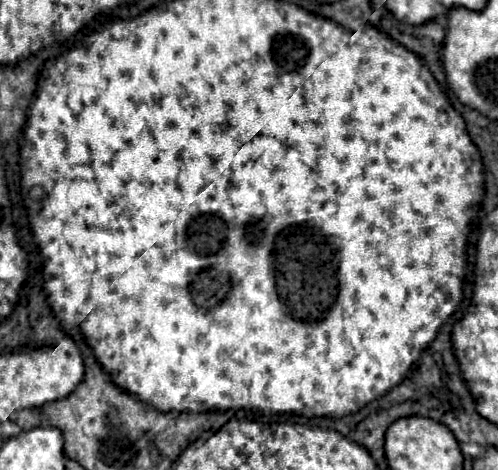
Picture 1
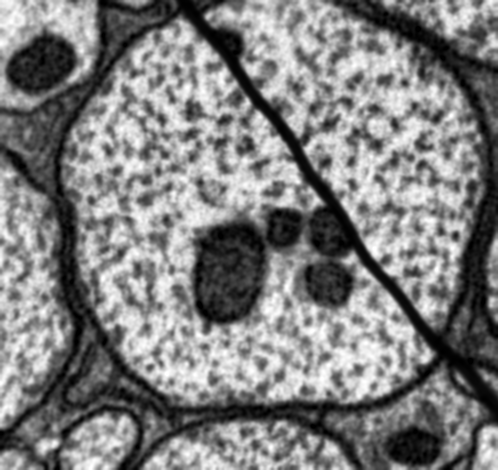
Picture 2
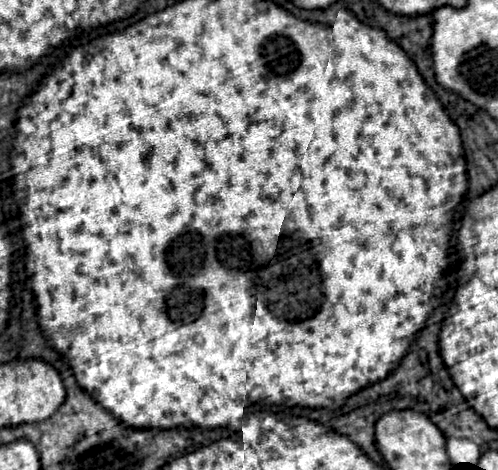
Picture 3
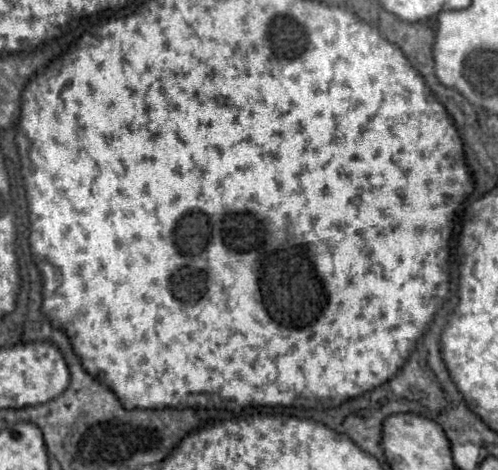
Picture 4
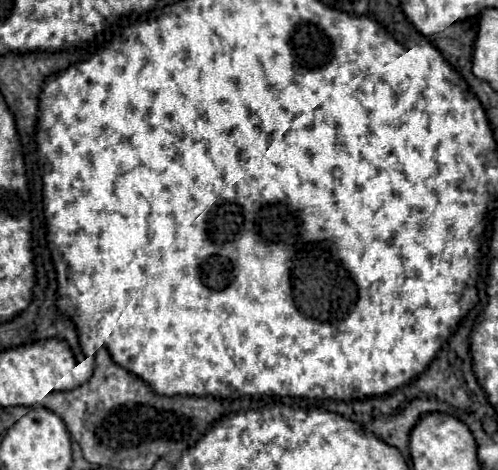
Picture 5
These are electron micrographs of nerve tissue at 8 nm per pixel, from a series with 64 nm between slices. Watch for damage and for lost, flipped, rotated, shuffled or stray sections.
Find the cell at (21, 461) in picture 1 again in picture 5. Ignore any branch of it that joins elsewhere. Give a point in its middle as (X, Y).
(36, 454)

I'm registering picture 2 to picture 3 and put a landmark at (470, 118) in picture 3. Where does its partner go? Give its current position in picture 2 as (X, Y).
(54, 111)

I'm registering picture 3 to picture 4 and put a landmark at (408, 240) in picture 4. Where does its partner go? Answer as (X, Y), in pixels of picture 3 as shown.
(409, 238)

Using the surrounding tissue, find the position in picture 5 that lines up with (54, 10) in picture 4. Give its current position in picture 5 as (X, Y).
(75, 9)

